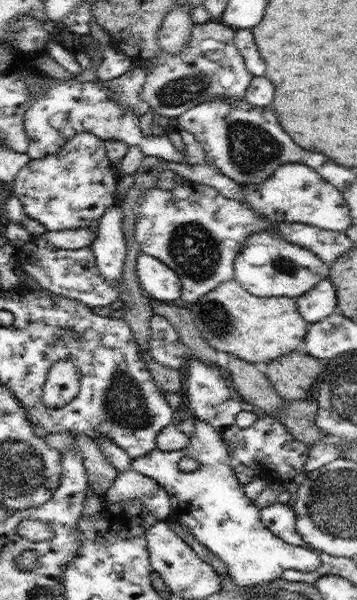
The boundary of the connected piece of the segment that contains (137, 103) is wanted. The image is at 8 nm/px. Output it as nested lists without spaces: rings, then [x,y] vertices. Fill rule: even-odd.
[[[132,66],[126,74],[111,81],[106,80],[102,75],[103,84],[109,88],[111,96],[125,108],[133,108],[137,114],[142,115],[151,110],[151,106],[141,97],[145,78],[145,69],[136,66]]]

